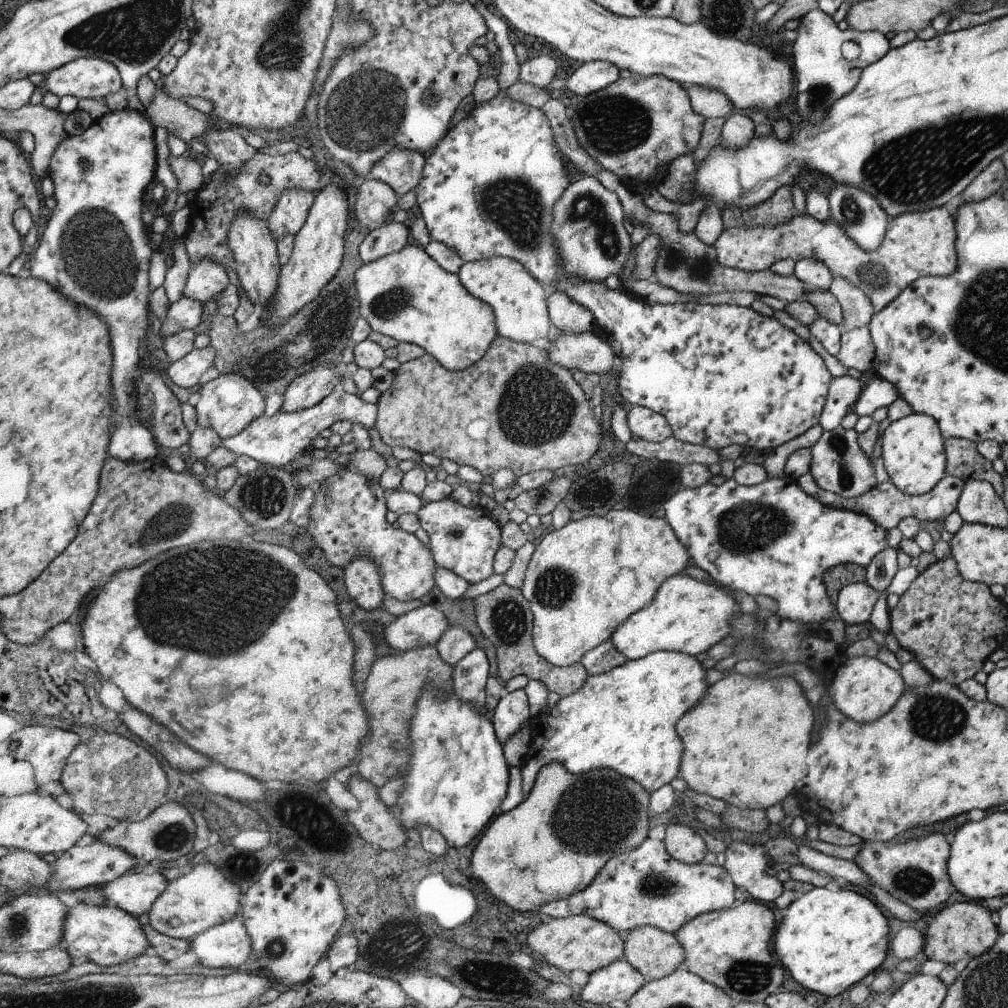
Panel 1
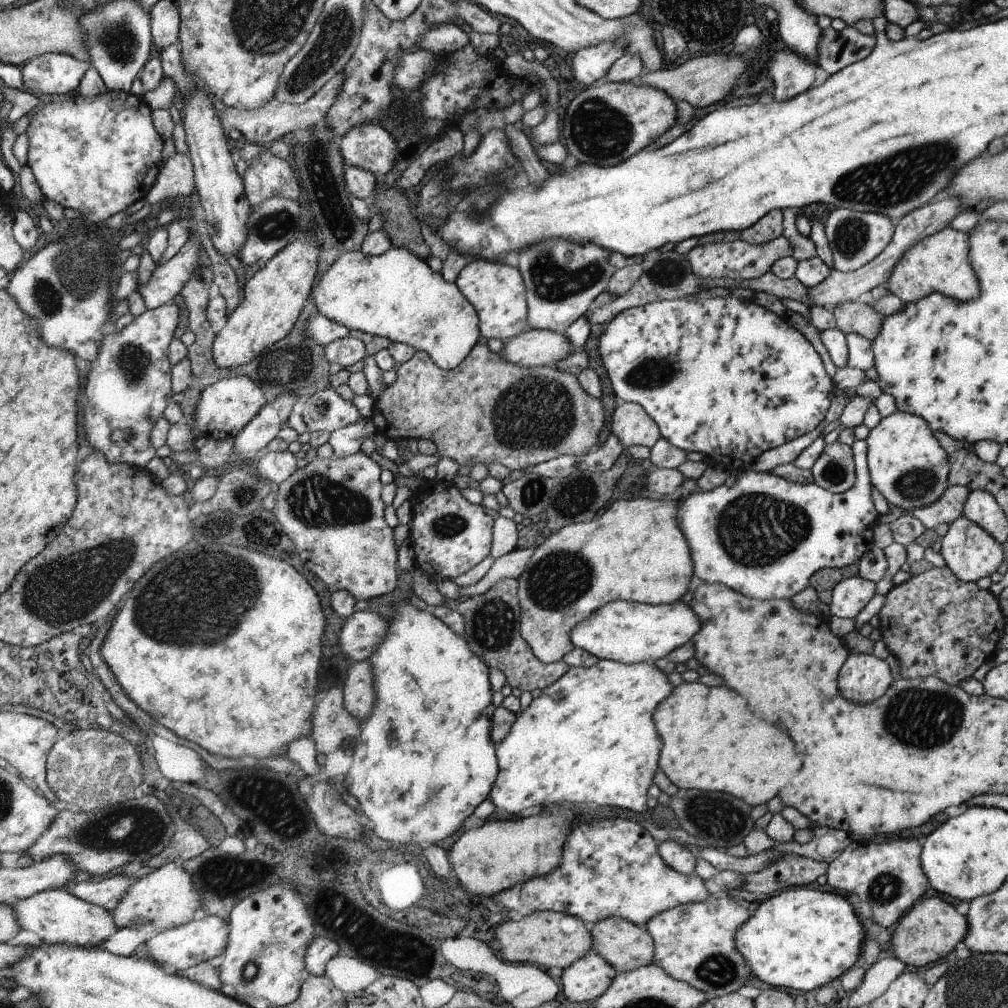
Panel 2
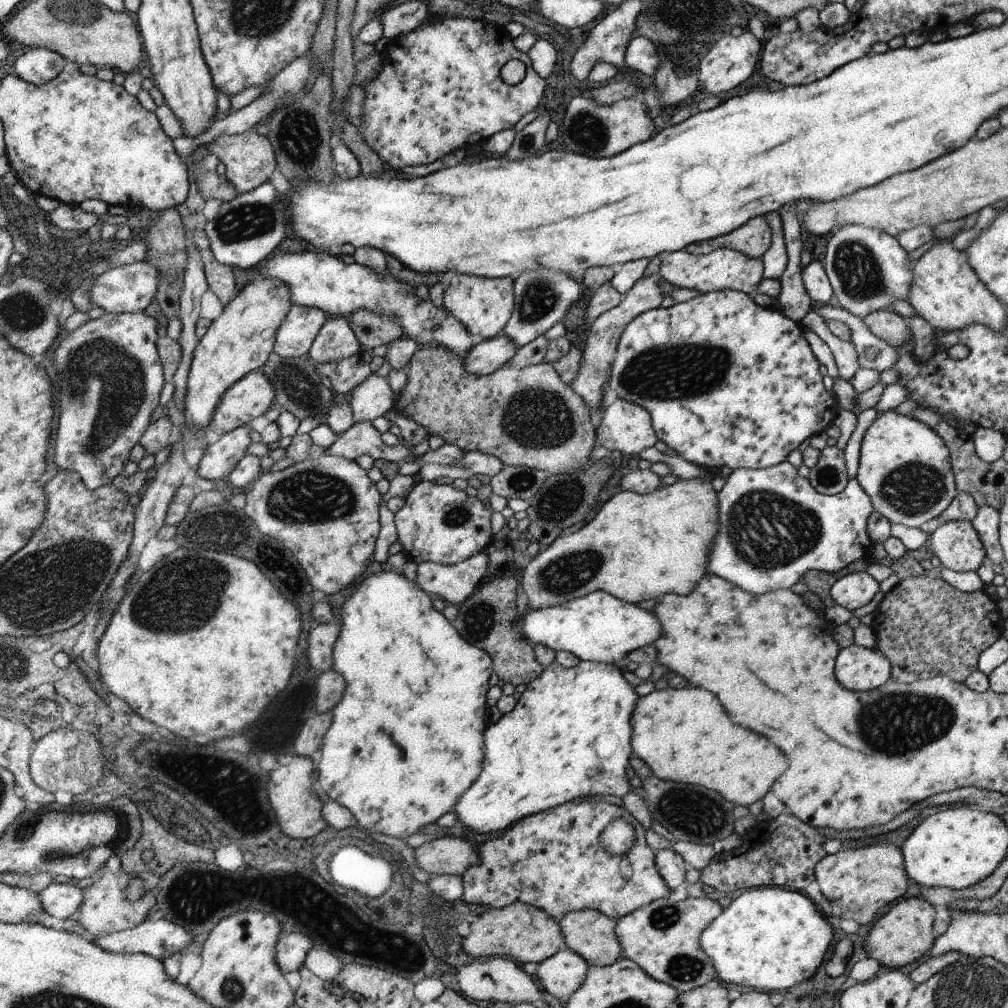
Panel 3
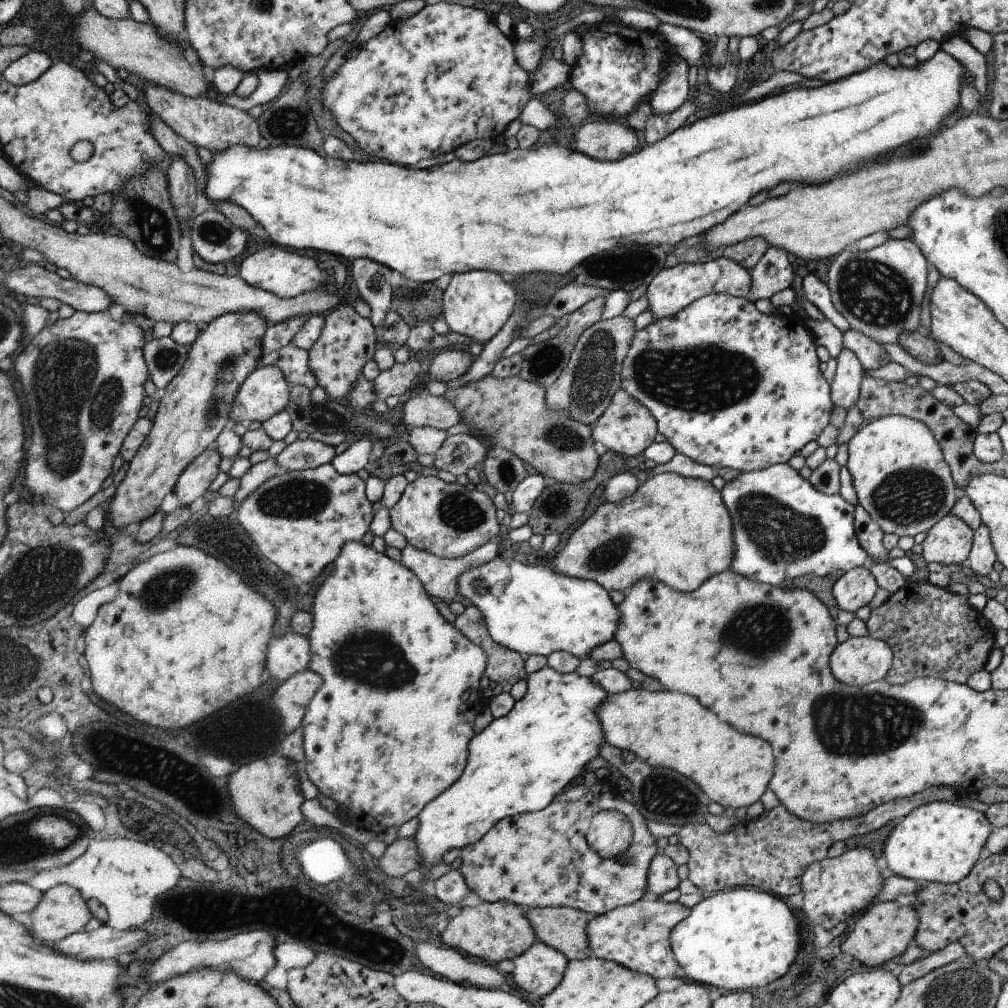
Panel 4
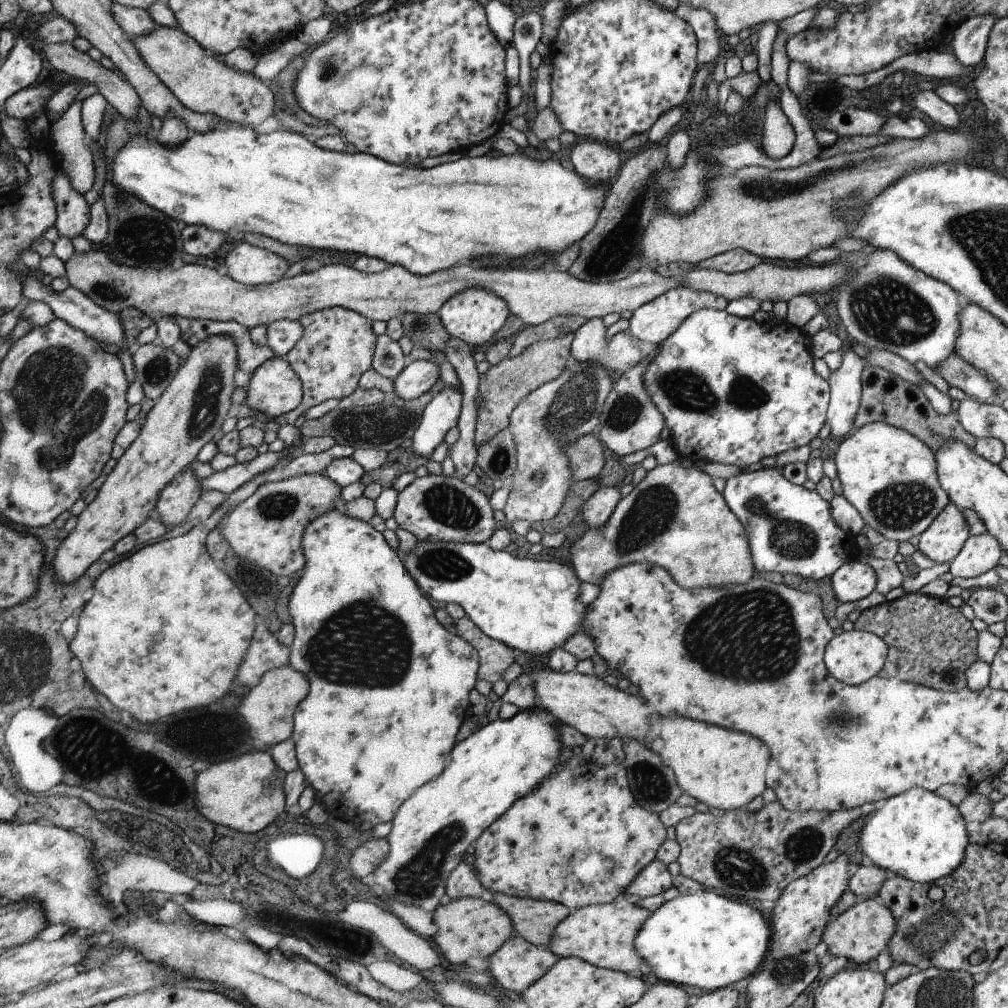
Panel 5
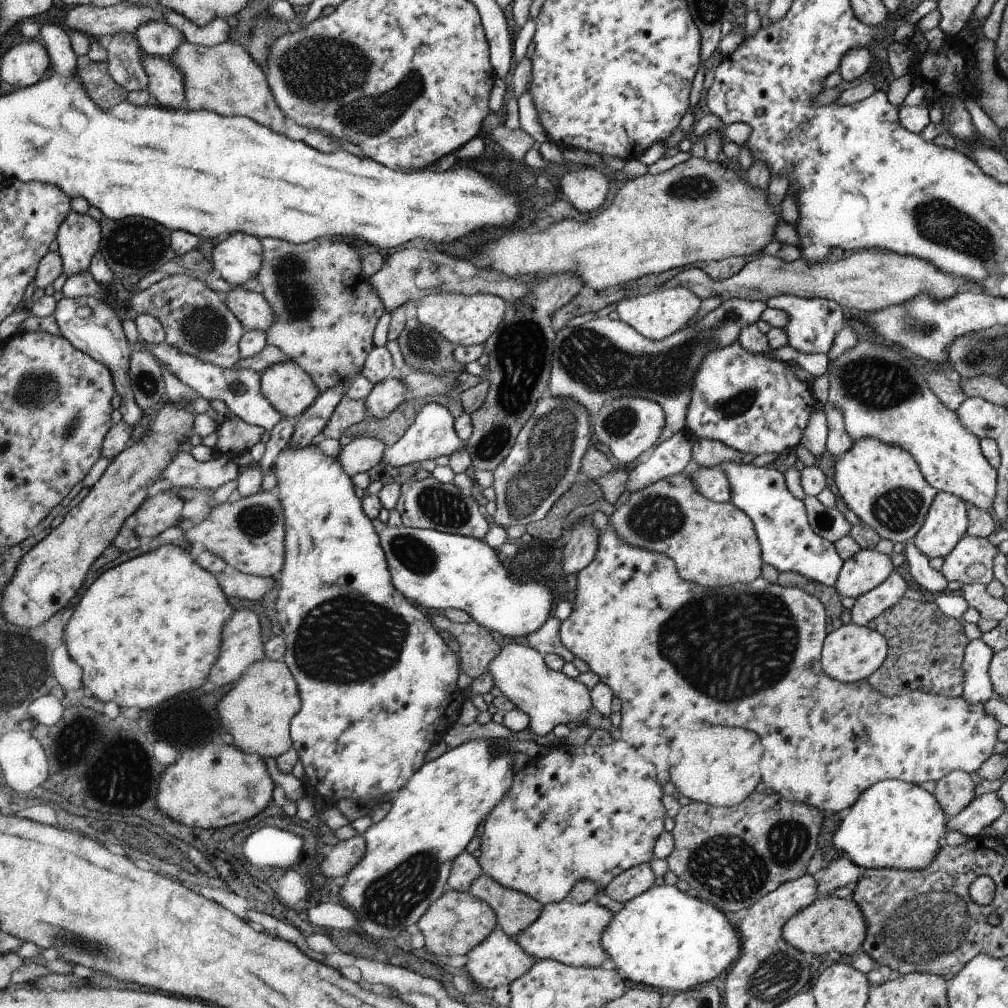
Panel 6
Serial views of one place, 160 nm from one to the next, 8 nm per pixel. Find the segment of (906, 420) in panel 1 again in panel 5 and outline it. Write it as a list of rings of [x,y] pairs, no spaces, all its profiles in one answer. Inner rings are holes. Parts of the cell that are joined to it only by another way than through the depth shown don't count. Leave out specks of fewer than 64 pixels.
[[[886,422],[866,424],[844,439],[834,454],[834,460],[844,498],[858,510],[865,525],[882,534],[886,540],[901,543],[922,535],[934,522],[934,518],[946,508],[946,504],[951,502],[938,482],[934,452],[904,428],[896,428]]]

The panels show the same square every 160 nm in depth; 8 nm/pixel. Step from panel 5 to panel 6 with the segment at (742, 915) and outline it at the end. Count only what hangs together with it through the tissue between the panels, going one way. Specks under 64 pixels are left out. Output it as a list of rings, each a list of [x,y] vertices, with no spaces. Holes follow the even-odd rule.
[[[666,884],[650,886],[646,892],[634,896],[632,900],[626,900],[623,908],[618,912],[614,912],[614,918],[610,920],[610,925],[606,926],[605,934],[602,934],[601,944],[602,950],[606,950],[610,956],[609,966],[616,970],[622,970],[625,975],[624,979],[629,985],[675,991],[689,990],[694,986],[699,986],[704,984],[704,982],[714,980],[716,976],[720,976],[724,971],[728,971],[728,968],[738,960],[738,954],[742,952],[742,942],[740,942],[738,930],[734,928],[734,924],[730,924],[727,914],[724,914],[722,910],[718,910],[718,908],[710,905],[708,902],[700,900],[700,898],[693,898],[692,895],[685,894],[684,891],[678,890],[676,885],[668,886]]]

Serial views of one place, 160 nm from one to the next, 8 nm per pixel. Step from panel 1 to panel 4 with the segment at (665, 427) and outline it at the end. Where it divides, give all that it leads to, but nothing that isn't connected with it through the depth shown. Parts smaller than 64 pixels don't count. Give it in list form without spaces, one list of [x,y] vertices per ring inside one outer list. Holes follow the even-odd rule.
[[[621,388],[613,395],[612,404],[602,414],[601,419],[593,426],[593,438],[600,442],[608,451],[616,452],[622,456],[634,457],[644,454],[655,442],[658,434],[656,418],[650,413],[644,403],[638,402],[628,391]]]

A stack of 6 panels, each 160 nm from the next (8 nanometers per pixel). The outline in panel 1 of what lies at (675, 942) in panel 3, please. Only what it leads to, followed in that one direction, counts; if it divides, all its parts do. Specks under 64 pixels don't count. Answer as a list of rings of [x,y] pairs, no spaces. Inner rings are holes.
[[[758,901],[742,902],[733,908],[704,913],[693,918],[674,933],[686,953],[683,966],[710,984],[719,986],[736,1003],[764,1003],[771,994],[780,992],[782,984],[786,982],[786,977],[788,977],[787,970],[774,956],[771,949],[775,935],[775,924],[776,926],[778,924],[774,918],[772,909]]]

